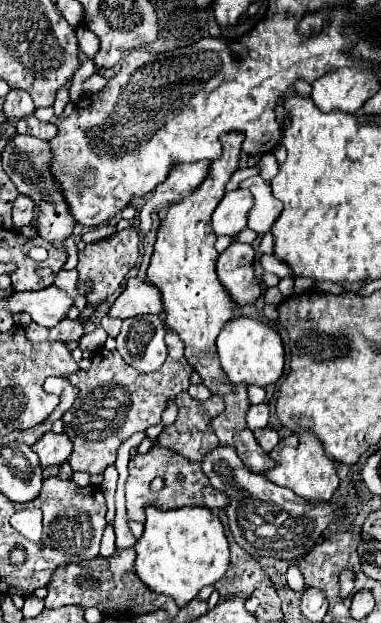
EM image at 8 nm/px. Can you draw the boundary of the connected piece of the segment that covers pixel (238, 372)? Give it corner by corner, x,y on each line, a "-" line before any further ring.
235,318
225,324
217,338
217,352
223,370
227,372
227,378
231,384
255,384
255,386
267,386
281,378
285,354
281,336
277,330
269,328
267,324
253,320
253,318

